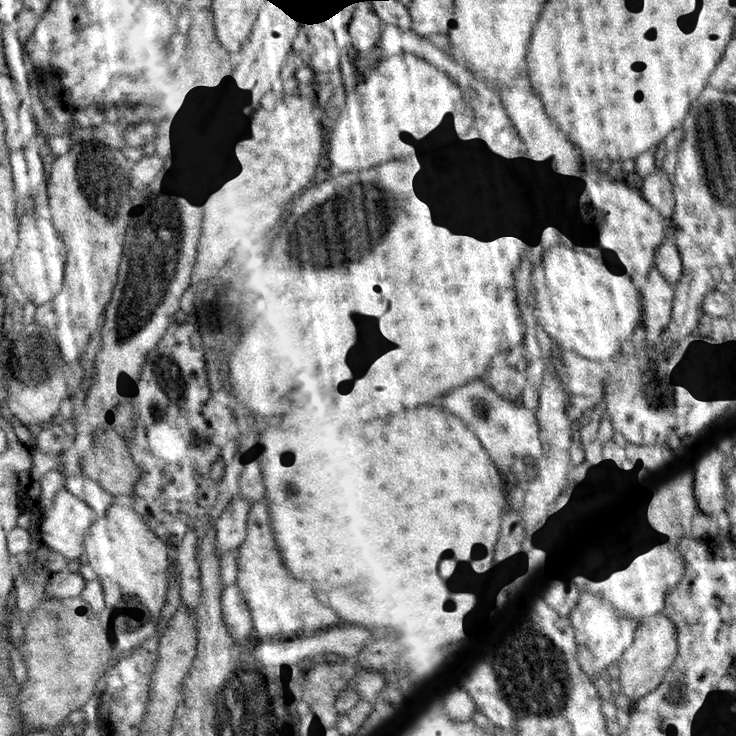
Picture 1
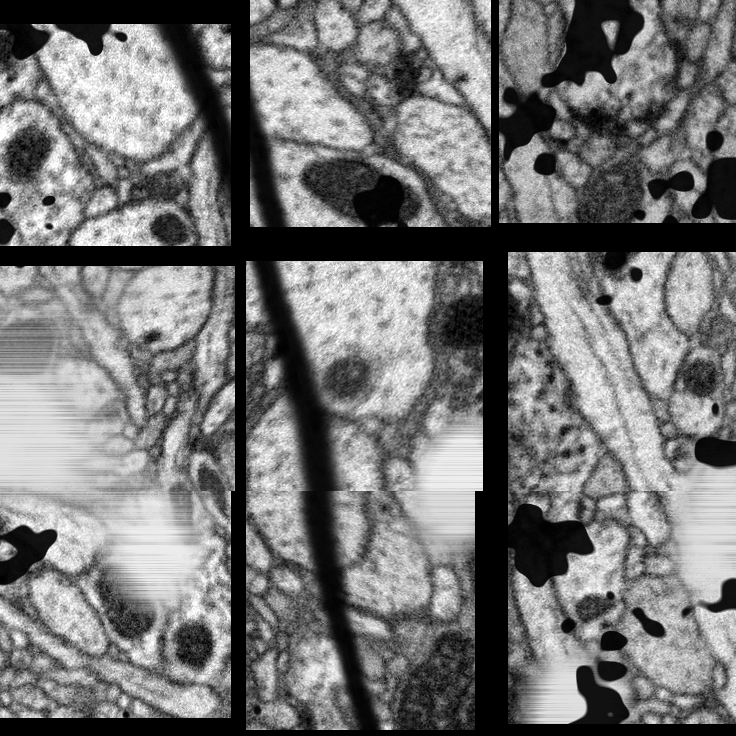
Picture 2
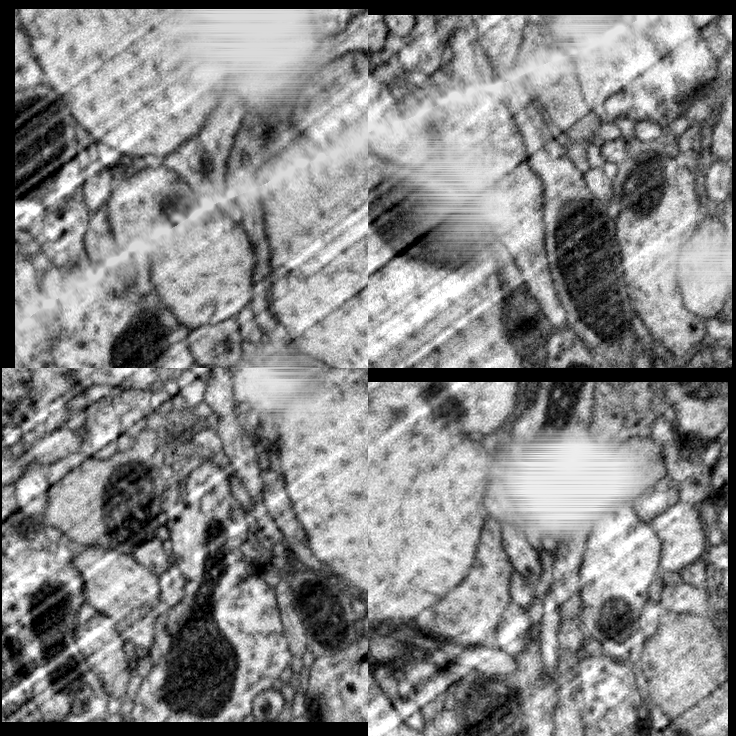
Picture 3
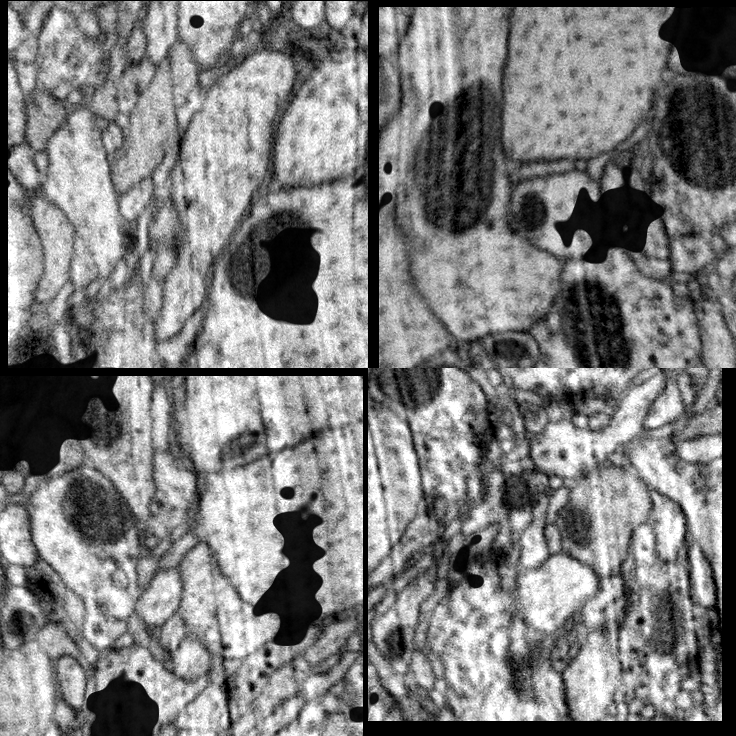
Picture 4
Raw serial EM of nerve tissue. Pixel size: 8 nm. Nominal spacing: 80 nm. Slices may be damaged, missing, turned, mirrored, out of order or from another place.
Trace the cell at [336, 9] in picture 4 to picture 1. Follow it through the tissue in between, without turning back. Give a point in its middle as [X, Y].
[365, 29]

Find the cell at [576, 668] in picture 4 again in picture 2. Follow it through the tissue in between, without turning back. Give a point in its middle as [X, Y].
[57, 598]

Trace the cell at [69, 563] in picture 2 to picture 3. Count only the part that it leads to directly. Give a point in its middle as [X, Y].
[113, 582]

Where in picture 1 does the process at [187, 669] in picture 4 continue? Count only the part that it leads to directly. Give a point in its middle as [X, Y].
[235, 611]

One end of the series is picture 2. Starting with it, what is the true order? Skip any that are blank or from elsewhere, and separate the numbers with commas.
2, 1, 3, 4

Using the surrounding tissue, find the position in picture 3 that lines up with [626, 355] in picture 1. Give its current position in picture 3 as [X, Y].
[158, 323]

